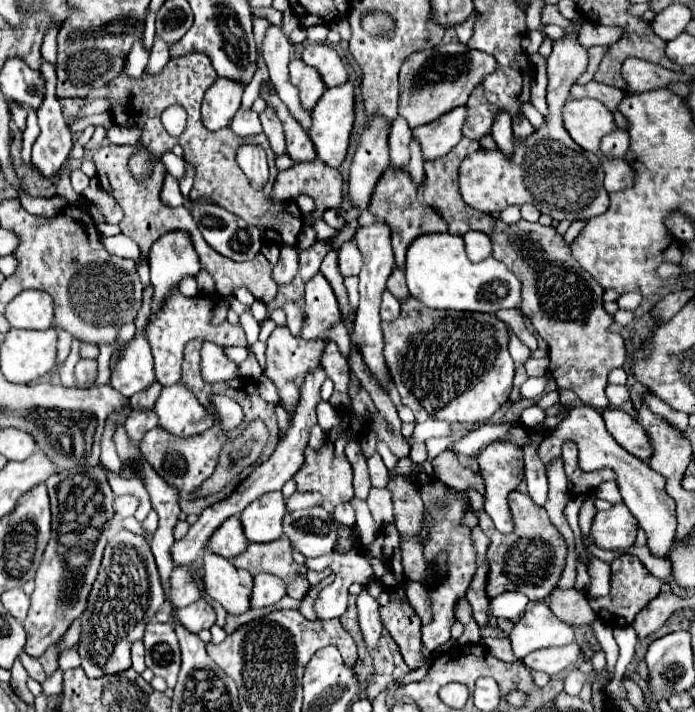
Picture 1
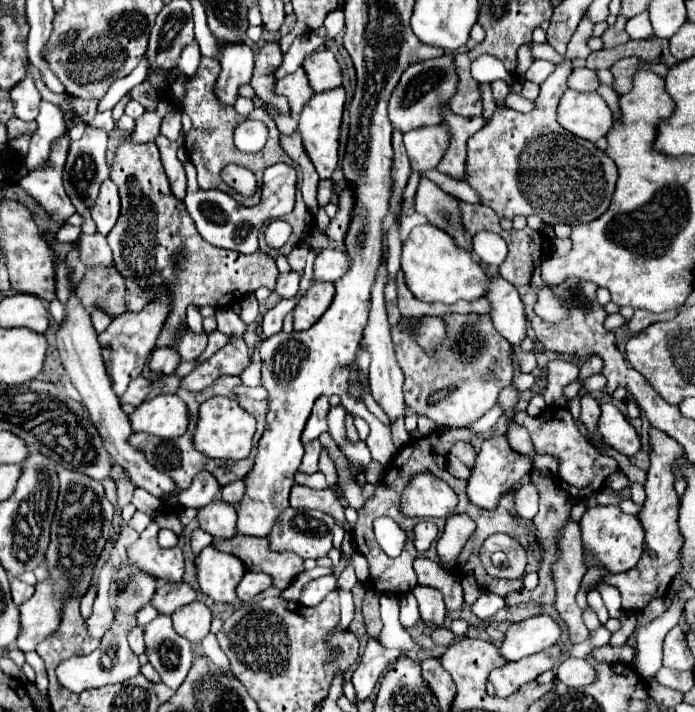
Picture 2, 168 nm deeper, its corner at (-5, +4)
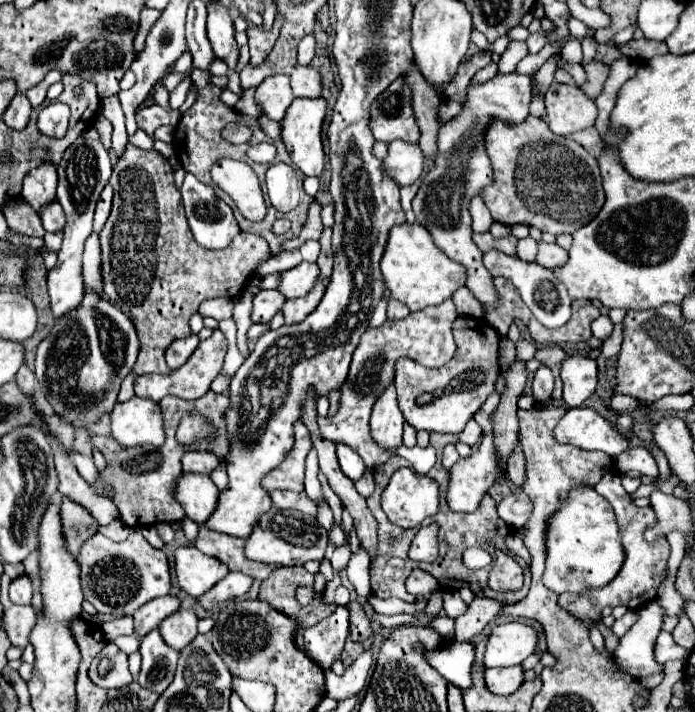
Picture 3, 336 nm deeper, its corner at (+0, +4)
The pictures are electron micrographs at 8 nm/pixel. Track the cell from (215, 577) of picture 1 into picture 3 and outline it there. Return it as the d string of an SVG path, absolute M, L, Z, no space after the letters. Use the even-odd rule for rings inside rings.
M187 545L175 551L175 573L179 587L191 597L199 597L221 581L229 569L215 557L203 555L197 547Z

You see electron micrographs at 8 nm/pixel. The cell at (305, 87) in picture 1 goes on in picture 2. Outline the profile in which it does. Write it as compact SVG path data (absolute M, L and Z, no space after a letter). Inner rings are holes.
M298 67L294 73L286 75L284 79L278 79L276 81L276 93L282 93L284 97L288 97L292 117L298 117L302 107L314 95L314 91L310 89L310 81L306 77L306 71L302 67Z

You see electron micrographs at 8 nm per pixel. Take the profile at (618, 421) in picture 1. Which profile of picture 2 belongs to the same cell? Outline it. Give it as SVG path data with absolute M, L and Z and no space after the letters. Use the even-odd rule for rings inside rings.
M610 401L602 403L602 417L598 421L598 431L602 433L604 441L612 445L626 457L632 457L640 451L640 437L626 415Z

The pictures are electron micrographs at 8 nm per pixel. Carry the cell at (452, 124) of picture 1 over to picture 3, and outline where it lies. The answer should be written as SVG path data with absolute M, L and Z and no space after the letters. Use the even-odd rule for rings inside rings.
M405 141L389 143L383 169L399 187L413 185L423 173L423 153L419 145L405 145Z

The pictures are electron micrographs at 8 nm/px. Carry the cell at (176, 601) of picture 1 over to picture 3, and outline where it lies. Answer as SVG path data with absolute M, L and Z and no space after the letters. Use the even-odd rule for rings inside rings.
M165 595L161 599L153 599L145 605L141 605L141 609L137 609L133 613L135 619L135 635L137 637L145 637L149 631L157 629L161 625L161 621L165 617L169 617L171 613L175 613L179 609L179 599Z

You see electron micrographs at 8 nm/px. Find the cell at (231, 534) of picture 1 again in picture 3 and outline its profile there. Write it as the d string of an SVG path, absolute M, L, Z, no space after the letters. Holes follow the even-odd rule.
M181 473L175 479L173 495L185 509L185 515L201 525L209 513L213 513L213 505L217 505L219 489L215 483L203 473Z

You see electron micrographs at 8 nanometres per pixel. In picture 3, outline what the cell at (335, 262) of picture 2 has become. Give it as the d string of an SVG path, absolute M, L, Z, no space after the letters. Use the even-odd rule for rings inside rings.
M303 261L297 267L281 273L277 291L281 291L285 299L297 299L297 297L303 297L305 293L309 293L309 289L313 289L313 281L317 281L317 279L319 279L317 263Z

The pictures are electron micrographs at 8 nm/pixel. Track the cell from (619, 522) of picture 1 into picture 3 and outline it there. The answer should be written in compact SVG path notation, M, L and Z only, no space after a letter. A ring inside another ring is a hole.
M577 485L575 489L571 489L567 499L561 503L561 507L549 517L547 531L545 531L545 549L547 549L547 559L545 559L543 583L557 595L561 593L579 595L585 589L599 589L607 585L619 573L623 559L625 559L625 553L621 549L621 533L615 523L613 507L609 505L605 497L601 497L589 485Z

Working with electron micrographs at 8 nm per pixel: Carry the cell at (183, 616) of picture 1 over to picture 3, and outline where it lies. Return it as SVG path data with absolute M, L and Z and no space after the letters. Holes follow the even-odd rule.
M179 609L163 619L159 633L169 647L181 651L197 635L197 615L191 609Z

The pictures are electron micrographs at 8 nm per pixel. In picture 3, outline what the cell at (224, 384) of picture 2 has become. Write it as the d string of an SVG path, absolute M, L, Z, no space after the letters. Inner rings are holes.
M207 391L197 401L185 401L179 397L165 397L159 403L159 407L163 413L163 427L165 427L165 443L161 447L153 447L153 445L121 447L109 435L91 435L89 437L89 443L93 447L97 447L107 461L107 467L103 471L99 471L99 479L97 479L97 483L91 485L91 489L101 497L109 497L117 505L119 517L127 527L135 527L135 525L147 527L147 525L155 525L161 521L171 523L171 521L179 521L181 517L185 517L181 505L173 497L173 481L181 473L181 455L187 451L187 447L181 445L176 439L176 431L183 415L198 412L204 415L216 428L215 438L196 442L195 450L211 450L220 459L227 458L229 435L224 415L225 409L229 409L229 399L225 395L215 395L213 391ZM107 487L115 489L115 493L107 495Z

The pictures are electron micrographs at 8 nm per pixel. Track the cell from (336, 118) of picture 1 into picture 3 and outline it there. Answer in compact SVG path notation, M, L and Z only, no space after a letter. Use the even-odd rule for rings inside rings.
M323 97L317 99L295 99L285 117L281 119L281 141L285 143L289 157L293 165L303 173L303 175L315 175L321 177L323 167L325 167L325 153L323 153L323 143L321 143L321 125L325 119L327 103Z

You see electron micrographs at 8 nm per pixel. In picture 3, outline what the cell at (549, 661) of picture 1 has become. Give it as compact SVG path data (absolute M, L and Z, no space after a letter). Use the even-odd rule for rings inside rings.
M505 667L505 669L485 669L487 689L495 695L509 695L519 689L523 683L523 667Z

